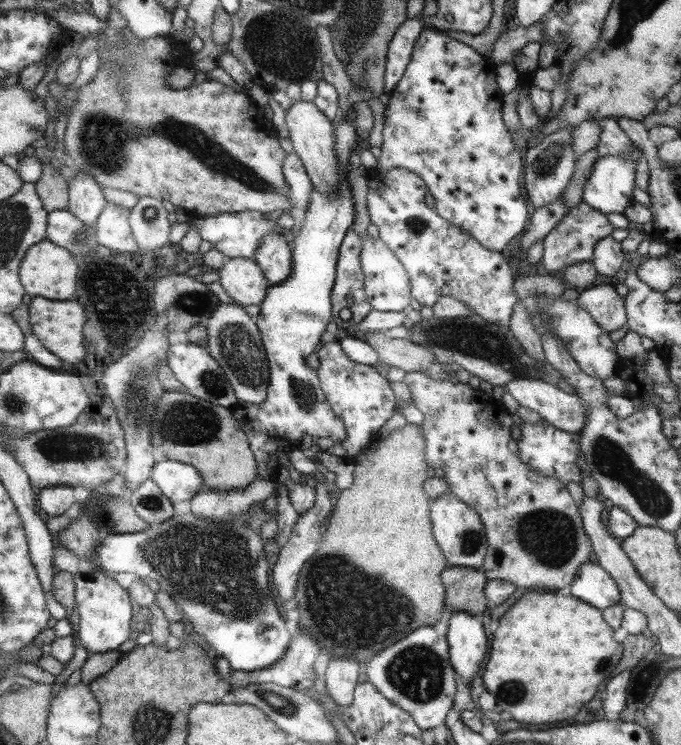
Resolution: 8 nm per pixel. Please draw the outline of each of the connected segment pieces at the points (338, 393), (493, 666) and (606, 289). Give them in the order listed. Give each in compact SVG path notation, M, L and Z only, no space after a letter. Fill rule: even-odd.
M338 341L322 345L318 355L320 355L320 368L318 368L318 373L321 388L324 390L325 397L328 398L328 402L332 405L333 411L337 414L337 417L340 417L344 422L345 429L347 430L347 437L344 438L344 440L336 440L336 442L330 439L315 439L315 442L320 446L321 452L331 453L331 450L334 452L336 446L340 448L341 444L347 451L343 458L358 455L377 437L378 431L392 417L392 414L395 414L394 410L396 410L397 399L393 394L391 382L388 382L386 378L382 378L372 366L352 361L350 357L346 356L344 349Z
M567 592L526 594L504 614L494 634L494 652L490 652L482 680L486 690L496 696L496 704L510 712L514 720L532 724L560 722L576 716L578 710L594 698L598 686L608 676L614 676L614 668L621 662L624 652L622 644L612 640L612 628L601 609L578 597L572 598Z
M615 282L598 283L596 286L579 291L575 302L588 310L594 321L609 333L627 323L625 297L614 287Z

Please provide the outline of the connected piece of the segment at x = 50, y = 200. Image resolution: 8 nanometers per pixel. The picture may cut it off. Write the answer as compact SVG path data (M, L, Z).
M45 164L44 176L34 184L39 198L44 200L47 212L68 208L69 186L61 171L51 164Z

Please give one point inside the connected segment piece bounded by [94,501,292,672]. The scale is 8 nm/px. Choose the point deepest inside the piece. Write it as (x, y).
(192, 559)

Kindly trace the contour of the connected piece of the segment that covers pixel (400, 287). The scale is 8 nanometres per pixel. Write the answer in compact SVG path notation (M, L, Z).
M369 236L364 239L361 264L365 273L365 292L369 296L372 309L400 312L410 308L412 286L409 274L398 257L386 247L382 239L374 239Z

